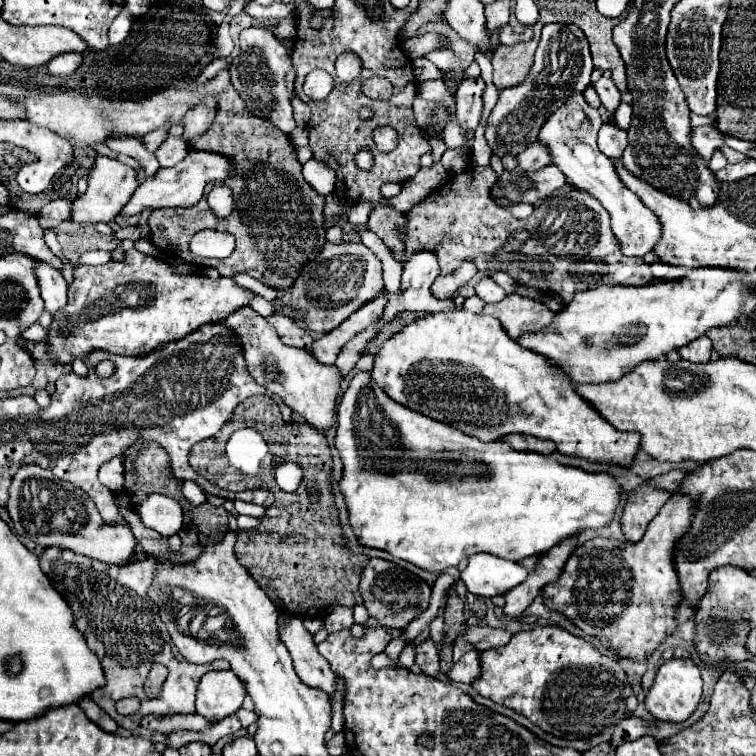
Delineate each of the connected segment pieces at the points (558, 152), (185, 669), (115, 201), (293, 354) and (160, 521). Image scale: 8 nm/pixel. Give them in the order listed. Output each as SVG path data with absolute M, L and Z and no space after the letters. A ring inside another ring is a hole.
M577 93L567 99L555 113L549 115L549 121L541 127L539 139L545 149L549 149L549 155L553 157L553 165L557 165L571 185L577 189L587 191L593 195L611 215L611 229L613 235L621 241L621 251L627 257L645 257L659 241L661 237L661 223L651 209L643 205L643 201L629 191L623 181L617 175L617 167L609 157L605 157L597 149L597 131L601 129L603 121L597 109L593 109L583 93Z
M47 547L39 557L39 563L57 593L63 593L63 599L73 611L75 627L83 633L89 649L99 657L103 665L105 685L101 689L95 689L89 697L105 713L109 713L119 727L137 729L145 715L171 717L195 713L195 689L201 675L213 669L229 669L227 661L193 665L187 663L177 651L173 653L167 625L159 619L159 607L147 595L153 573L157 571L155 557L119 567L103 561L93 561L91 557L77 555L69 549ZM155 663L165 665L169 669L169 675L161 685L161 695L155 699L147 699L145 681ZM123 697L139 697L143 701L137 717L121 717L115 711L115 703Z
M99 155L95 161L95 167L89 175L89 187L85 193L79 193L77 199L71 201L71 217L69 221L81 227L95 227L97 223L111 223L121 213L125 203L131 199L133 191L137 189L135 181L135 169Z
M251 307L237 309L237 313L231 313L225 323L239 335L245 351L245 361L253 379L269 393L279 395L281 401L295 413L299 413L309 425L313 425L313 429L321 433L331 431L335 425L335 407L343 383L343 377L341 373L337 373L337 367L317 363L313 357L309 357L305 349L283 345L275 329Z
M123 491L121 501L123 499L127 503L127 509L137 513L145 527L155 529L157 533L161 533L165 537L175 535L183 525L181 505L177 501L173 501L171 497L151 493L149 497L145 497L145 501L141 501L141 505L133 505L133 501L129 501L129 495Z

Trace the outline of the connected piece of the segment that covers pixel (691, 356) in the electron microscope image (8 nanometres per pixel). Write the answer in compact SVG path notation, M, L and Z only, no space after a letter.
M699 337L697 341L691 341L689 345L679 349L683 359L695 361L695 363L707 363L711 357L711 341L707 337Z

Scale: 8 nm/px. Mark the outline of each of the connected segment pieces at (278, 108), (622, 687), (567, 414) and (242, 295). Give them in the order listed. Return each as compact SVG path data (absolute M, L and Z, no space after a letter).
M245 29L241 33L241 51L231 61L231 81L235 91L245 99L249 111L265 115L273 125L277 125L285 135L289 135L297 123L291 109L291 93L295 83L295 71L291 65L291 55L277 41L277 37L267 29Z
M543 625L543 627L533 627L529 631L519 631L511 637L507 645L483 651L481 675L473 683L473 687L477 689L479 695L489 697L499 705L511 707L517 713L523 713L543 731L565 739L587 739L599 735L607 727L613 727L625 717L627 713L625 701L631 695L631 683L627 679L627 673L623 671L623 667L615 657L601 653L583 637L577 637L567 629L555 625Z
M467 311L431 313L409 323L403 331L389 337L377 353L371 377L397 403L419 411L435 421L461 429L483 443L499 441L509 433L551 439L563 455L577 455L591 461L611 461L629 465L639 447L639 433L617 431L575 391L575 381L547 357L533 353L511 339L501 323L489 315Z
M137 249L127 251L121 261L113 261L113 259L111 259L109 263L97 265L97 267L93 267L93 265L79 265L79 267L75 267L73 277L75 277L75 279L73 279L73 283L69 285L69 303L53 317L53 323L51 323L51 329L49 329L49 337L47 337L47 341L51 343L51 355L53 355L53 359L59 361L59 363L71 363L73 357L83 359L85 353L89 353L91 349L107 349L107 351L117 353L117 355L145 355L145 353L149 353L149 351L153 351L153 349L157 349L157 347L161 347L161 345L165 345L165 343L169 343L169 341L177 341L179 337L185 337L187 333L193 333L193 331L199 329L203 323L215 323L215 321L225 319L231 311L235 311L237 307L249 305L249 301L251 301L251 291L249 291L249 289L243 289L243 287L239 287L239 285L235 285L233 279L221 277L219 281L211 281L209 277L203 277L203 275L177 275L177 273L171 269L169 263L165 263L165 261L161 261L161 259L157 259L157 257L151 257L151 255L143 255L143 253L139 253Z

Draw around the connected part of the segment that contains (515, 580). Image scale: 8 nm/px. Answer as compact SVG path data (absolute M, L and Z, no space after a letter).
M491 553L473 555L467 567L459 573L461 581L473 595L495 597L517 587L527 579L527 569L521 563L493 557Z

